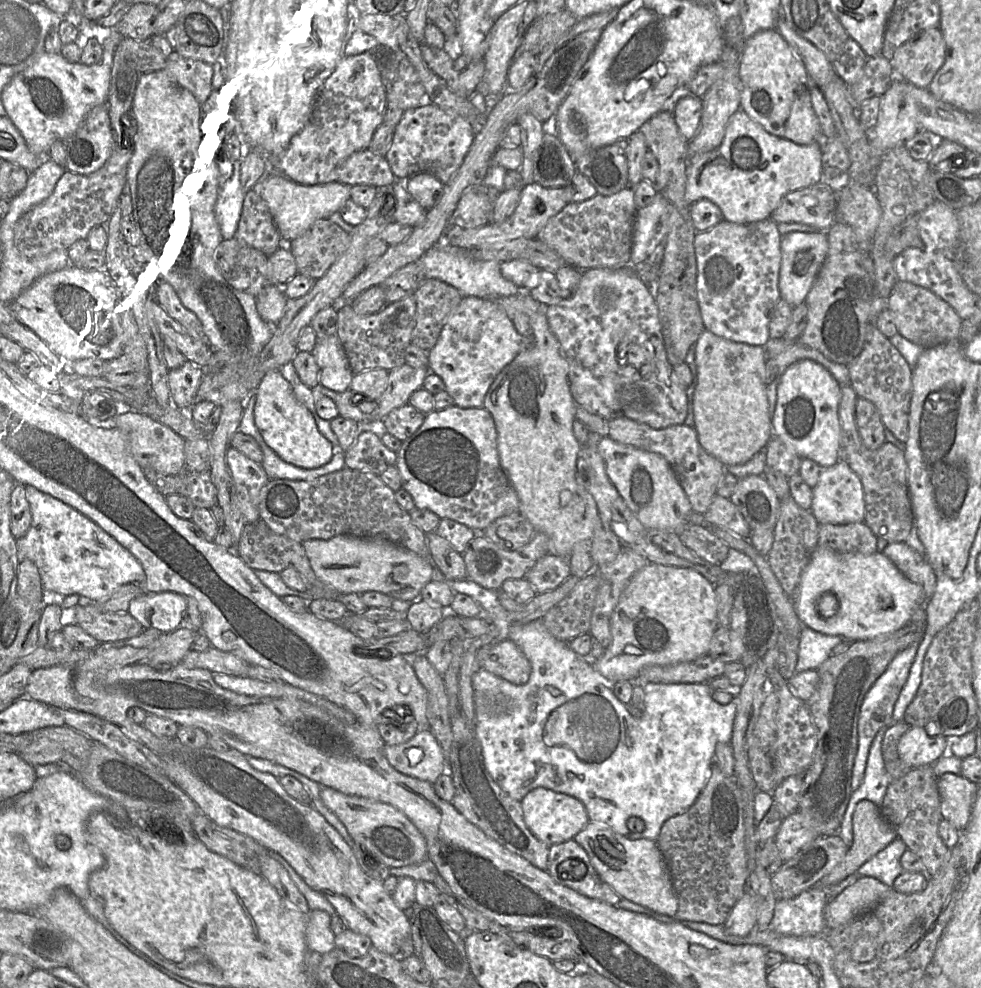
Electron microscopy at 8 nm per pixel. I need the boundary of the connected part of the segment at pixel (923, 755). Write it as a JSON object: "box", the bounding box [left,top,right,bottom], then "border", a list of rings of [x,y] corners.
{"box":[898,727,949,768],"border":[[[909,727],[898,742],[901,760],[910,768],[932,765],[949,751],[949,739],[930,736],[922,727]]]}

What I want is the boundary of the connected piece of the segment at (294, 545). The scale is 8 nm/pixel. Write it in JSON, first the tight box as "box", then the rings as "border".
{"box":[234,520,340,599],"border":[[[262,520],[244,525],[240,541],[234,550],[244,563],[253,570],[280,573],[287,567],[295,568],[304,577],[306,592],[310,595],[311,599],[337,599],[337,596],[340,594],[332,586],[317,578],[301,542],[274,532]]]}

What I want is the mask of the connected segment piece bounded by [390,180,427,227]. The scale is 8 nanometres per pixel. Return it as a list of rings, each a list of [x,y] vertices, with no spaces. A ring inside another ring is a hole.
[[[396,180],[391,184],[395,206],[391,213],[391,221],[415,227],[426,217],[425,210],[405,189],[403,182]]]

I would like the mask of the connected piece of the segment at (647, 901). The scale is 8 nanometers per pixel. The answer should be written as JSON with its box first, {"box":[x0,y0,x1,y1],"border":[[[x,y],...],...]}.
{"box":[573,822,678,917],"border":[[[603,822],[588,824],[573,838],[587,852],[600,878],[625,899],[668,917],[678,911],[678,897],[668,866],[658,847],[650,839],[631,840]]]}

